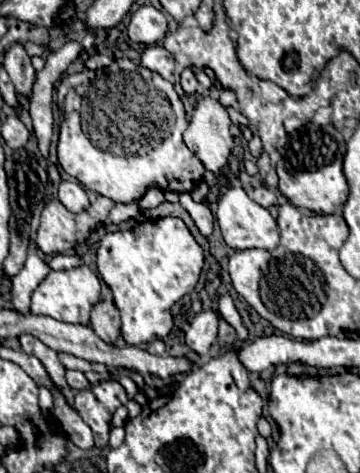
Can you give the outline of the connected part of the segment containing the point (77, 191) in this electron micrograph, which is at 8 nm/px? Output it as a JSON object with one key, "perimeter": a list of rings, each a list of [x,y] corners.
{"perimeter":[[[60,182],[60,186],[58,186],[58,200],[74,214],[84,212],[90,206],[88,194],[78,182]]]}

